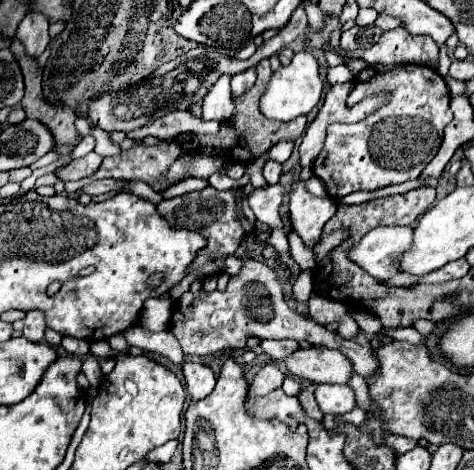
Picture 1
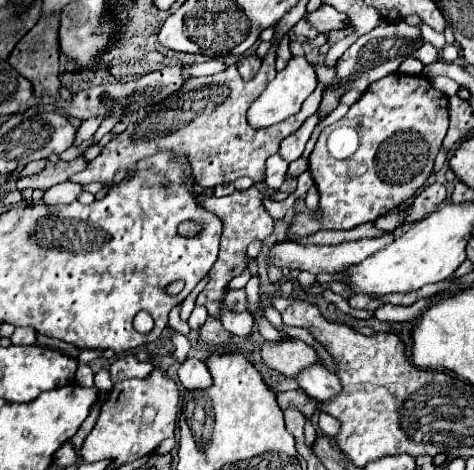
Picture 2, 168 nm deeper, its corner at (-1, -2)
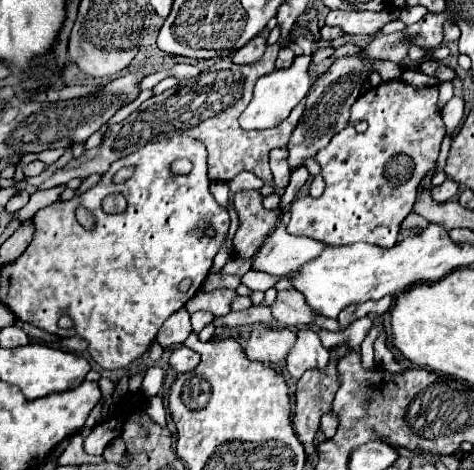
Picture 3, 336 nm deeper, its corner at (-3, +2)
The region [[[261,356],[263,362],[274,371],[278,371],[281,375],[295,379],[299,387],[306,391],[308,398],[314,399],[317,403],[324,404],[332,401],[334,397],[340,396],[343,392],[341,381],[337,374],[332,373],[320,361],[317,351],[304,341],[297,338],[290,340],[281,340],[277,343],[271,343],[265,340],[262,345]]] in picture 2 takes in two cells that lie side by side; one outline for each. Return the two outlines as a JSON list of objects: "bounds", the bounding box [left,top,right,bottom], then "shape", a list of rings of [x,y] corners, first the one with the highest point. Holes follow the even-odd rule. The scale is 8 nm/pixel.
[{"bounds":[262,338,320,380],"shape":[[[297,338],[271,343],[265,340],[262,345],[263,362],[281,375],[297,380],[299,373],[320,360],[317,351]]]},{"bounds":[296,360,343,404],"shape":[[[318,360],[318,364],[301,371],[296,381],[299,387],[306,391],[308,398],[312,398],[320,404],[332,401],[334,397],[340,396],[340,393],[343,392],[337,374],[326,369],[320,360]]]}]

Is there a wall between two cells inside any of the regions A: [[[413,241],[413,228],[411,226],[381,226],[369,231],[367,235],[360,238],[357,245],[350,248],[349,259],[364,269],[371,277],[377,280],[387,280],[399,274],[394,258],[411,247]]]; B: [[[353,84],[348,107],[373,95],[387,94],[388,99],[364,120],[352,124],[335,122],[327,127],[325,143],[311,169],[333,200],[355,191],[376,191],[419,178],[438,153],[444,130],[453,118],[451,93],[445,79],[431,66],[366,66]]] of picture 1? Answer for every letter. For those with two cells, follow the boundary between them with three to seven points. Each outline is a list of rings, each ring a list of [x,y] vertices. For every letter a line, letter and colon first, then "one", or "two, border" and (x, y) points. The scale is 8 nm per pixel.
A: one
B: one

